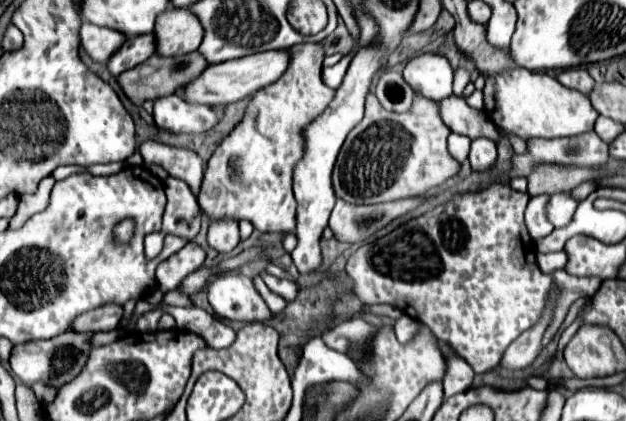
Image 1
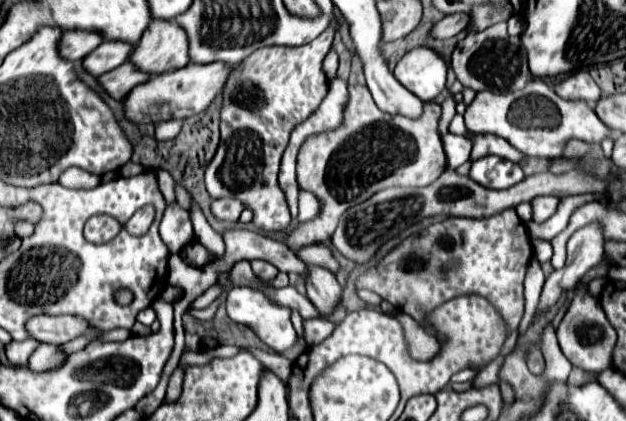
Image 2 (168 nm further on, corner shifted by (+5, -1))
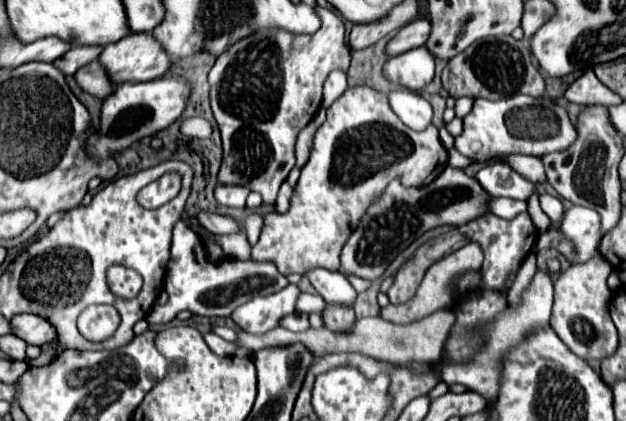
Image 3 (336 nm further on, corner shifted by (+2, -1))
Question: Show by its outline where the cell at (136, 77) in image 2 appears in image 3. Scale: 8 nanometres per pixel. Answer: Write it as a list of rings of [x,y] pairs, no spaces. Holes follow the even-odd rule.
[[[93,61],[85,67],[81,67],[77,73],[75,73],[75,79],[79,83],[79,87],[95,97],[109,97],[115,89],[113,81],[109,79],[109,73],[105,71],[105,67],[99,63],[99,61]]]

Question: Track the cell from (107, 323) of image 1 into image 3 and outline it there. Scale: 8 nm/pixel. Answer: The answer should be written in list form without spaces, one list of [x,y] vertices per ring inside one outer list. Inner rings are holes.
[[[17,315],[11,319],[11,329],[29,345],[45,345],[57,339],[57,331],[49,321],[35,315]]]

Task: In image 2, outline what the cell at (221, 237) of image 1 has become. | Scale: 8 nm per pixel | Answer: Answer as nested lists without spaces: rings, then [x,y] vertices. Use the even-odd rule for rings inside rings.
[[[222,197],[222,199],[212,201],[212,213],[222,221],[236,223],[240,213],[242,213],[242,209],[244,209],[244,205],[234,197]]]

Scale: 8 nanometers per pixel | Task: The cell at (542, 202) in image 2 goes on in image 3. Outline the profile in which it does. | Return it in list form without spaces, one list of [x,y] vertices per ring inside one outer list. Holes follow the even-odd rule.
[[[503,161],[487,163],[475,177],[491,197],[511,197],[529,201],[529,197],[537,193],[535,183],[521,177]]]

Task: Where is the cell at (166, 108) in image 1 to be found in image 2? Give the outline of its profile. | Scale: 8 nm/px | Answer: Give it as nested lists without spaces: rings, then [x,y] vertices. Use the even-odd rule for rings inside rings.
[[[174,119],[158,123],[156,125],[156,139],[158,141],[170,141],[180,133],[180,127],[182,127],[182,121],[174,121]]]

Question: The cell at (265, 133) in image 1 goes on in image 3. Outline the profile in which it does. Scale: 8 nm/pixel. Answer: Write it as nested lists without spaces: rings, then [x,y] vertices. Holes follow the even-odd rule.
[[[331,9],[321,11],[323,25],[313,35],[293,35],[281,29],[257,31],[251,37],[235,43],[223,53],[209,71],[211,85],[211,109],[223,139],[223,163],[217,175],[217,183],[241,185],[249,191],[257,191],[265,205],[275,205],[281,183],[287,179],[295,165],[295,139],[297,133],[315,117],[321,107],[323,83],[333,69],[349,69],[351,51],[345,43],[343,17]]]

